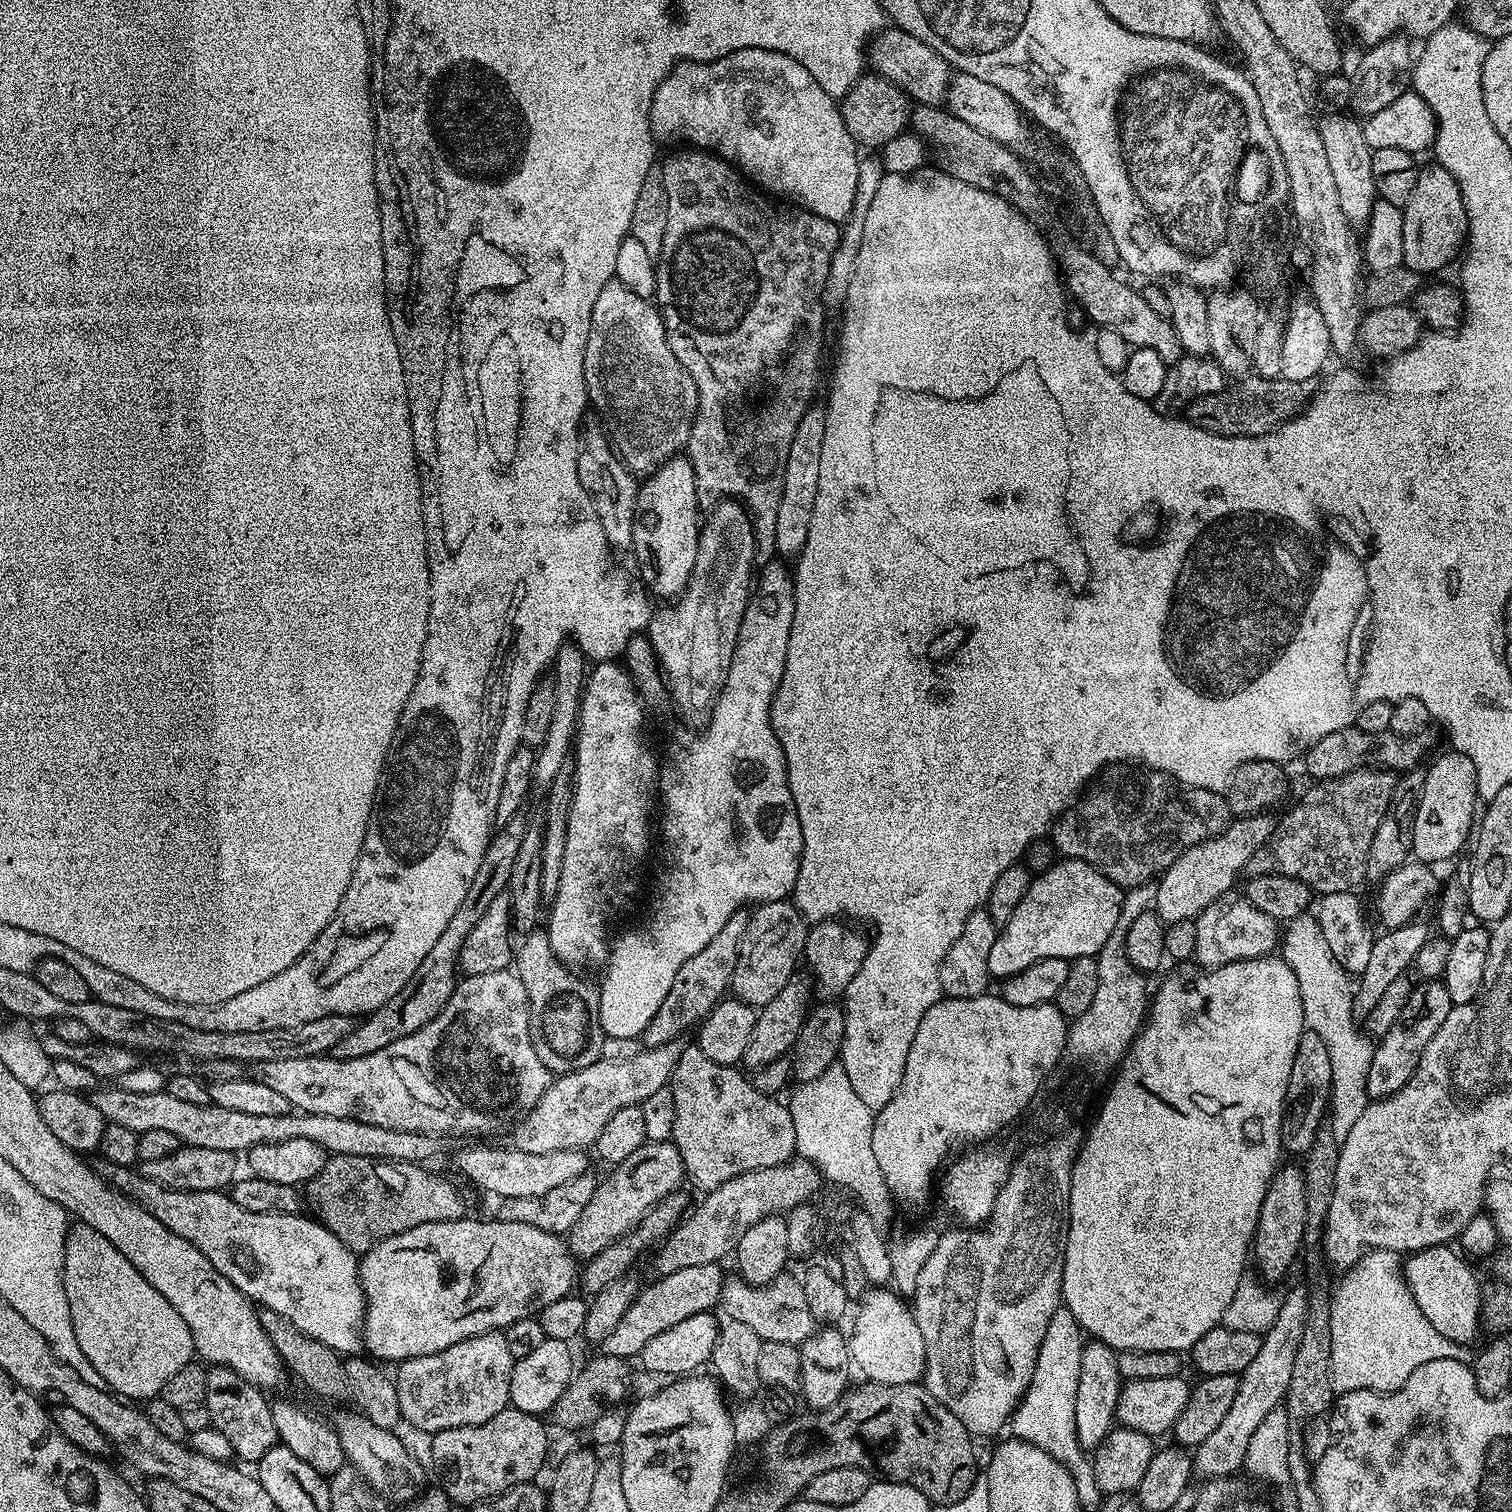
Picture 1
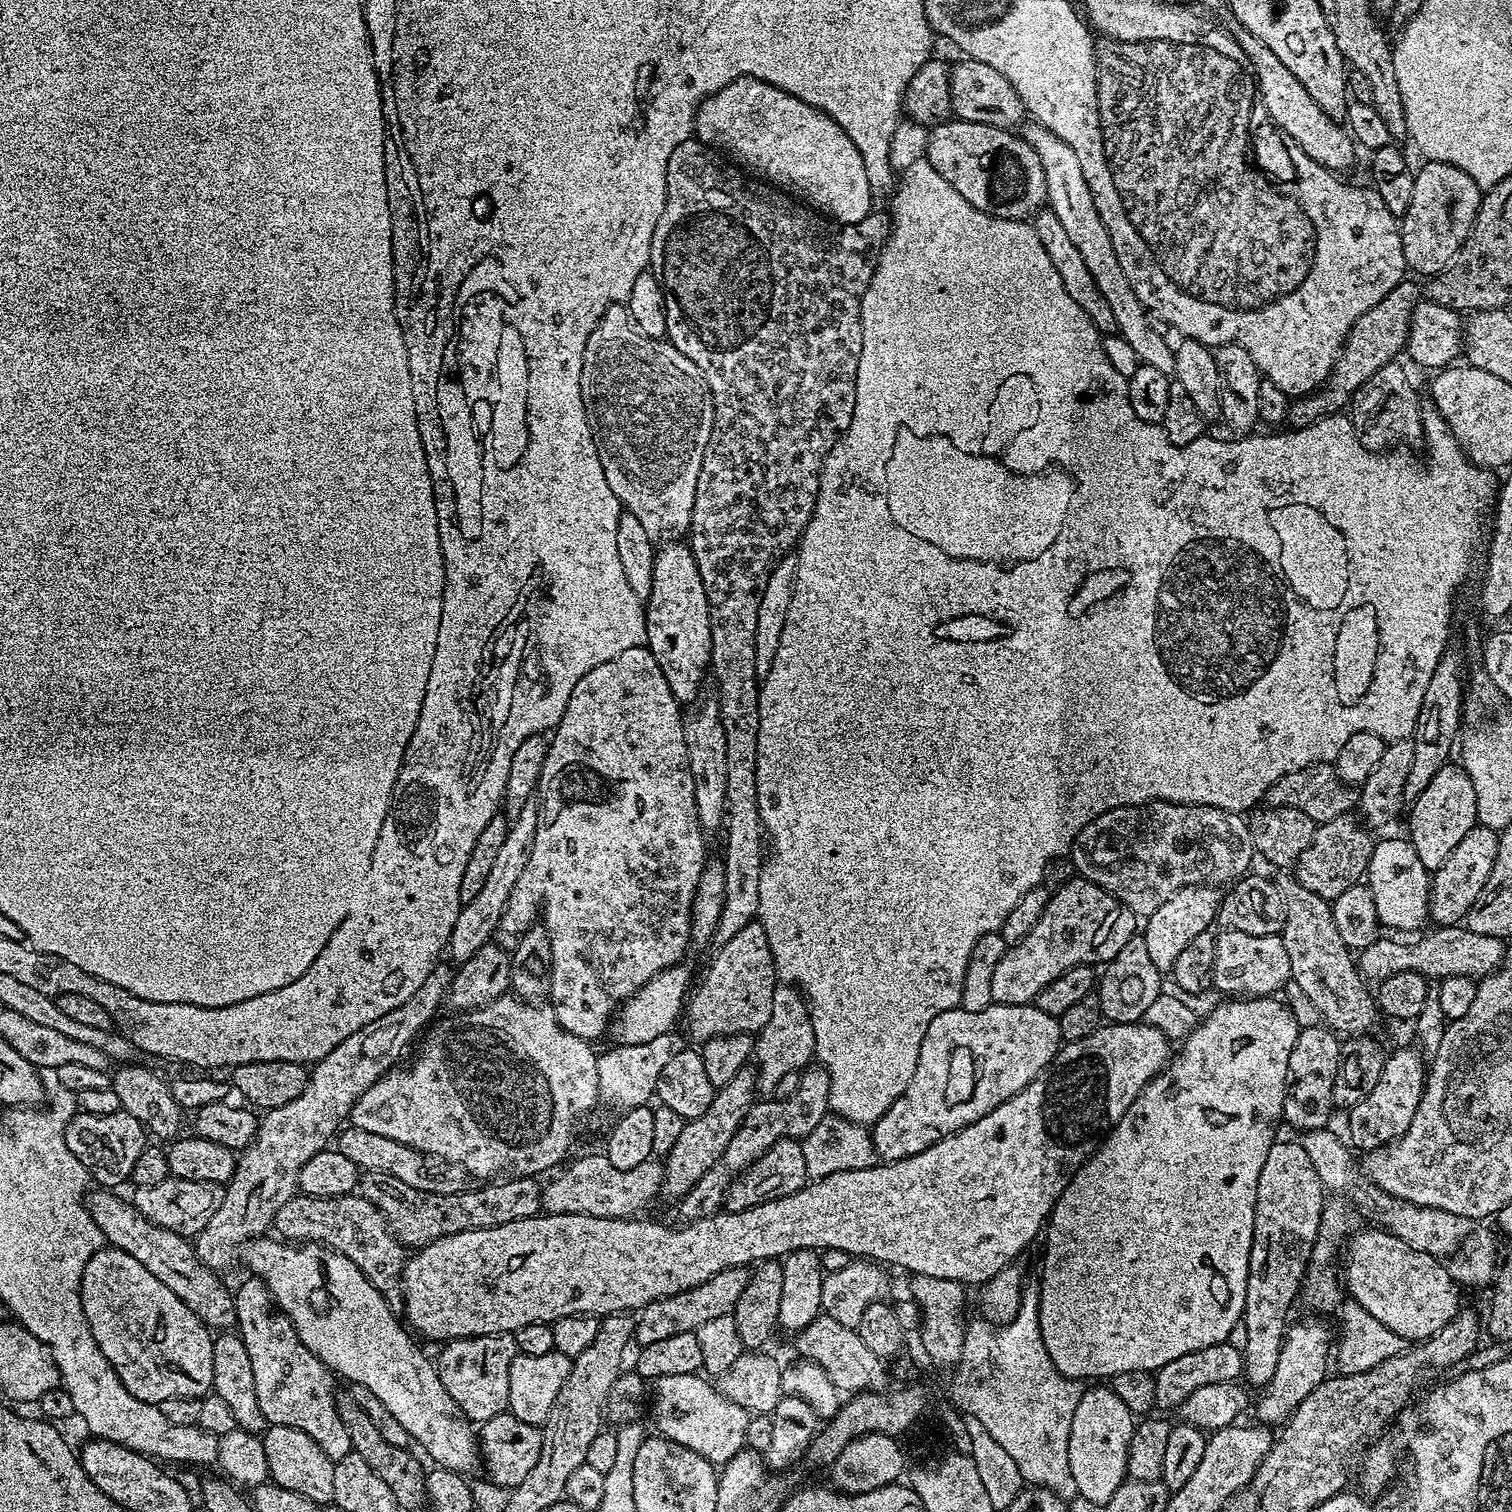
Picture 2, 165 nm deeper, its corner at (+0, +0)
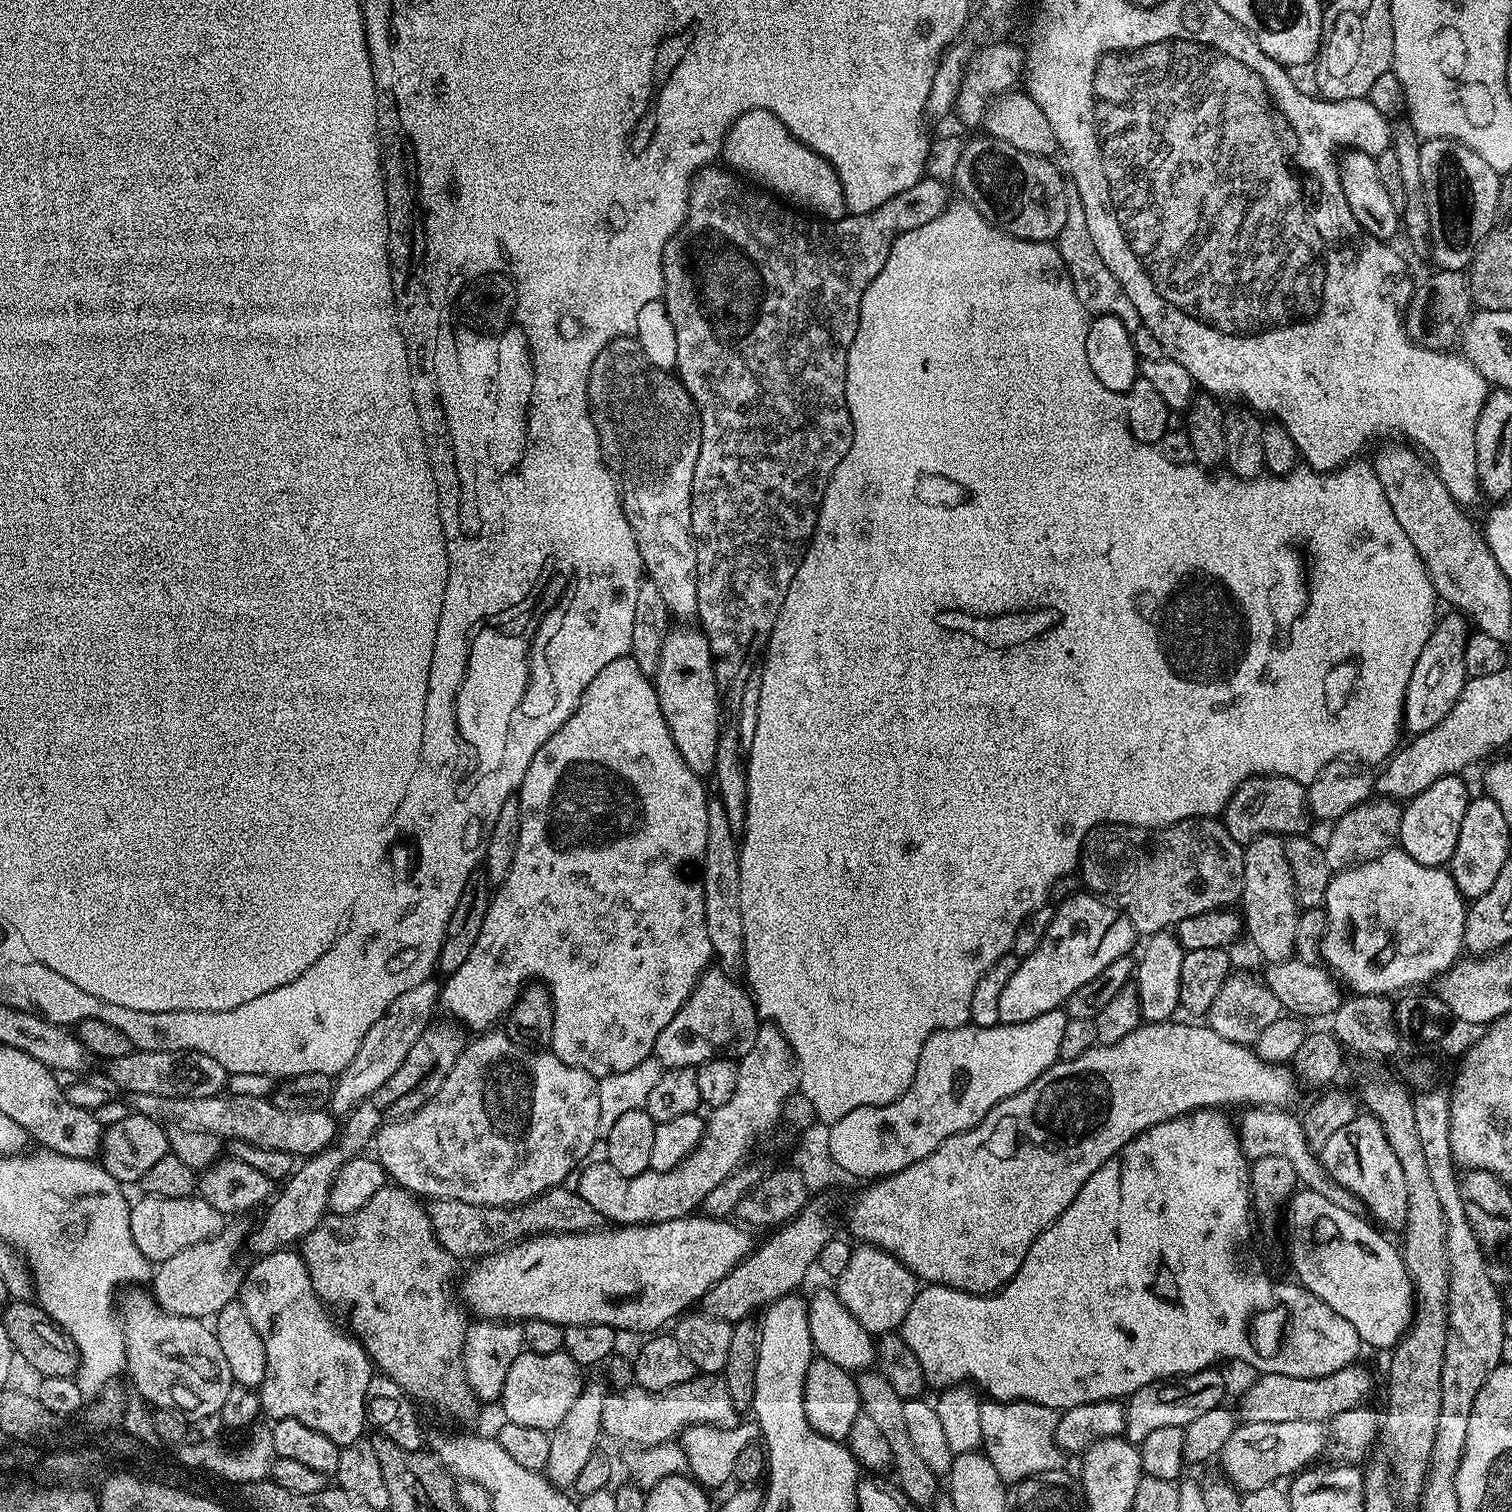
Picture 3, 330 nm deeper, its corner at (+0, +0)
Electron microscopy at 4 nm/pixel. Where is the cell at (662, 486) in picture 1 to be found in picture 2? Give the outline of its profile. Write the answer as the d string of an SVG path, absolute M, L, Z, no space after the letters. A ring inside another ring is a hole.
M664 542L656 548L656 561L654 562L654 574L652 575L652 593L646 601L646 611L644 621L646 622L646 634L648 639L646 647L654 654L654 658L658 662L658 666L662 670L662 674L666 674L666 682L670 686L670 690L674 694L674 698L680 701L681 705L688 706L688 703L695 698L700 692L700 687L704 684L704 671L709 671L710 661L712 658L712 627L708 625L708 599L704 593L704 583L702 582L702 574L698 574L698 562L694 558L691 547L687 543L684 544L668 544L672 542Z

